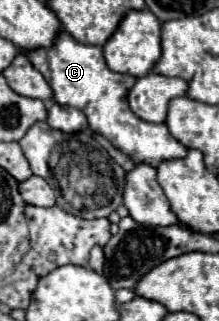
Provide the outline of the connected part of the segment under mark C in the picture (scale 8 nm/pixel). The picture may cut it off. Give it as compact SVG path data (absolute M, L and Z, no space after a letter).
M60 31L52 47L48 49L40 47L22 53L30 59L34 69L46 77L48 85L52 87L54 101L58 101L60 105L82 109L82 113L86 113L90 129L94 133L104 135L114 147L124 151L132 161L156 167L164 159L178 159L186 155L186 147L170 135L164 123L160 125L146 123L134 117L134 113L130 113L130 107L126 105L126 93L130 85L134 85L136 77L128 73L110 71L104 61L102 47L78 43L66 31Z

